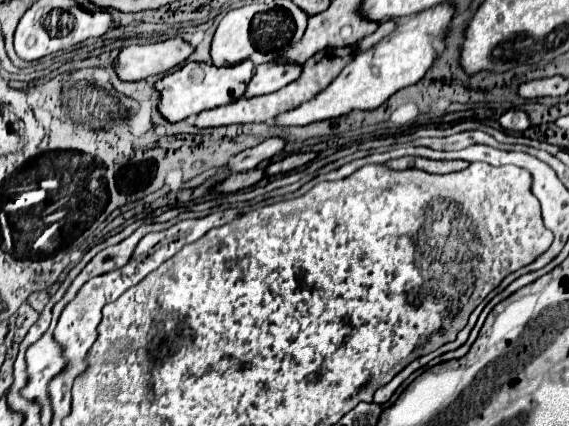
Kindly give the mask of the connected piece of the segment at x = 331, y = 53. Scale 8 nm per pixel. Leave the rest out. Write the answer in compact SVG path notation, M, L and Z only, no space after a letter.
M385 20L379 24L379 28L375 30L375 34L369 34L365 36L361 42L349 46L349 48L327 48L325 52L317 52L313 58L309 58L309 62L305 62L305 70L303 74L293 80L291 84L287 84L285 88L273 92L273 94L263 94L263 96L253 96L253 98L239 98L239 100L233 100L225 106L219 106L219 108L211 108L211 110L205 110L201 114L195 116L195 126L199 128L207 128L207 126L227 126L227 124L245 124L245 122L273 122L273 118L277 118L279 114L283 112L289 112L297 106L301 106L303 102L311 100L313 94L321 94L321 90L325 90L335 78L337 74L359 54L359 52L365 52L369 50L371 46L375 46L377 42L381 42L387 34L391 34L393 30L397 28L397 22L395 20Z

